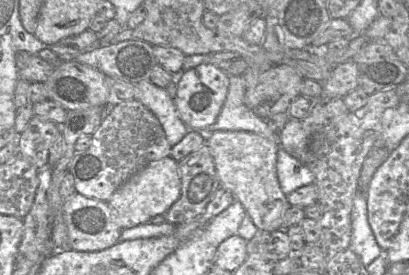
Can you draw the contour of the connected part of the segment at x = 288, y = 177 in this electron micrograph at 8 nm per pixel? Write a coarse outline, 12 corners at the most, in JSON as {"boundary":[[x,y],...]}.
{"boundary":[[280,145],[276,169],[285,195],[314,183],[308,166]]}

